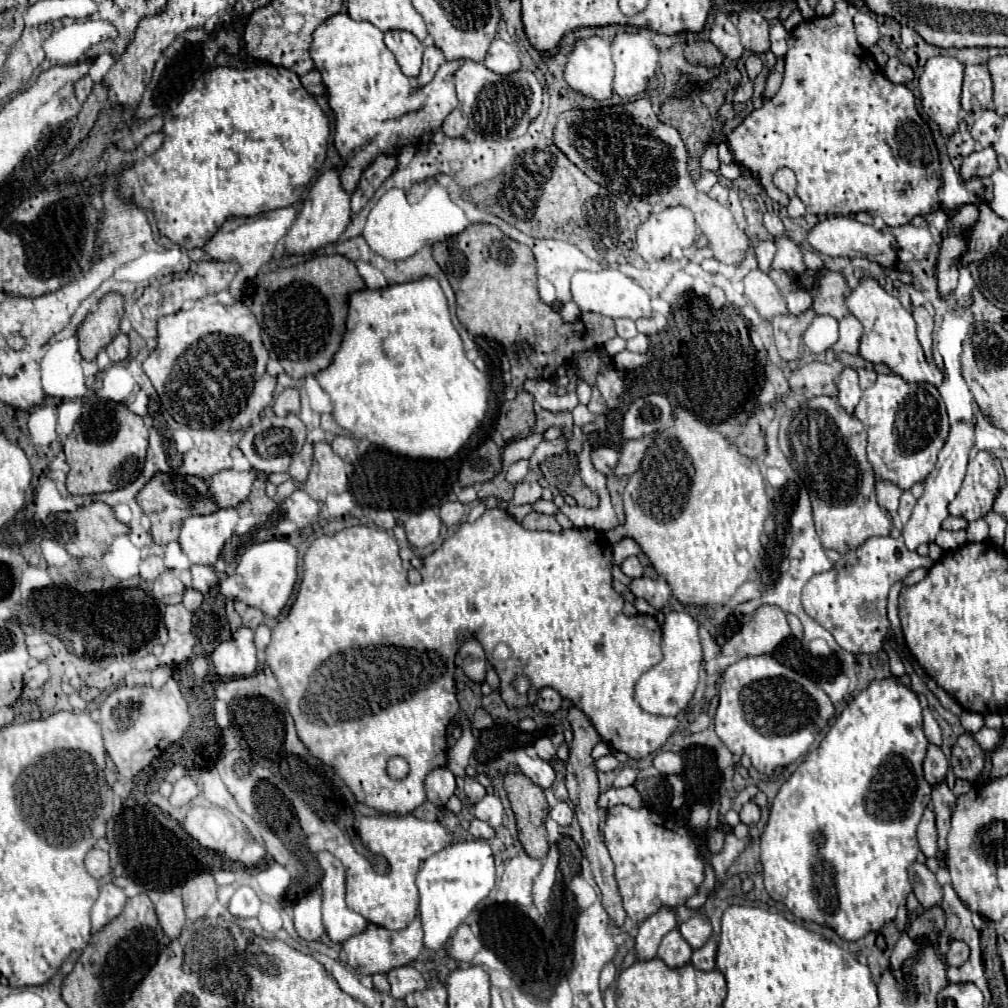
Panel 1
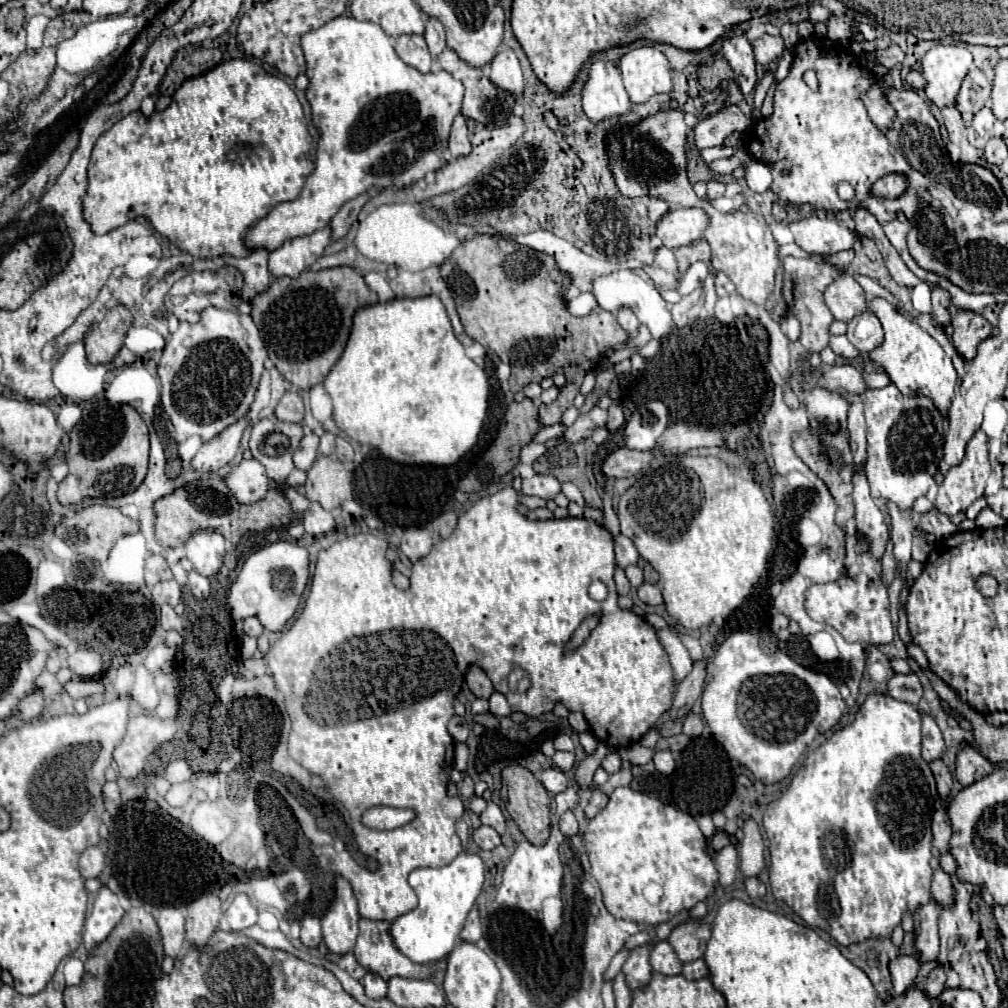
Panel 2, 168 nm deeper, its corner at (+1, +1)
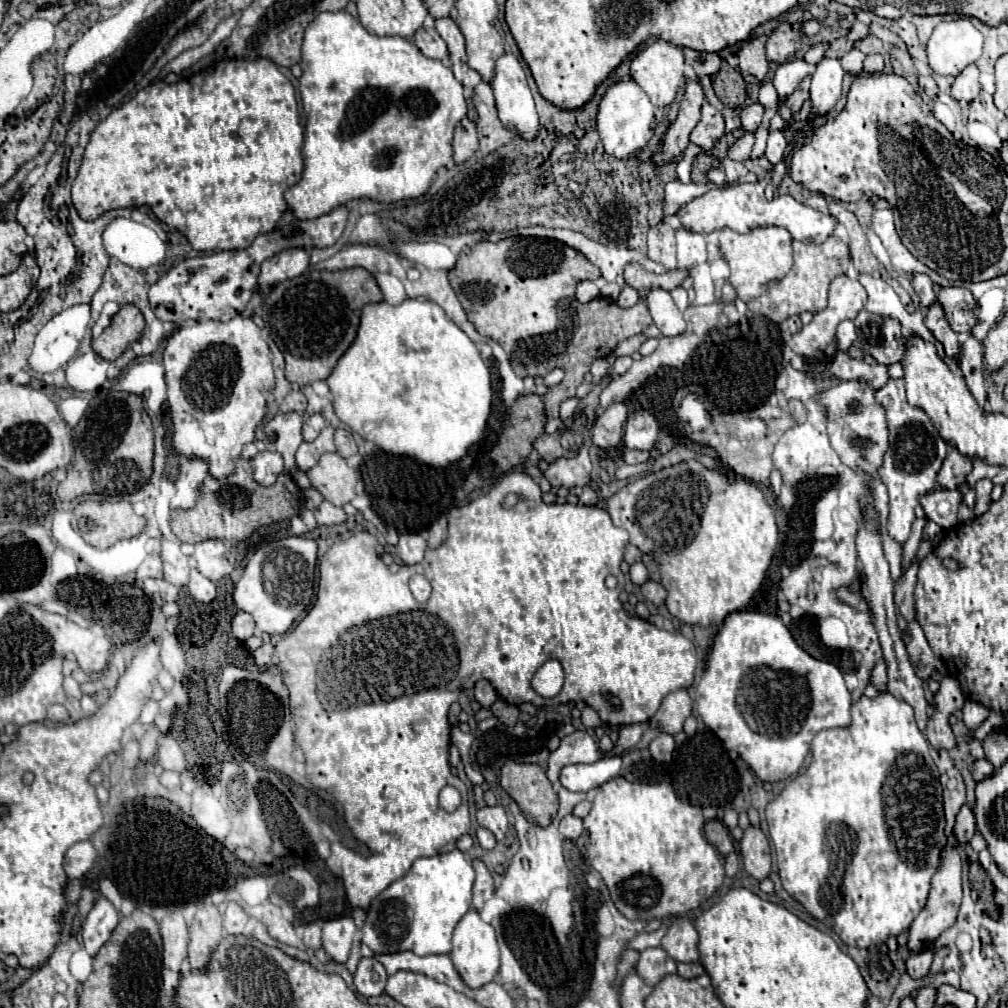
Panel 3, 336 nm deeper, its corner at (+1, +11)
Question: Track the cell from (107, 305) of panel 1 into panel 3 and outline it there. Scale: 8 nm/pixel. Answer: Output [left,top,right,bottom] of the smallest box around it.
[92,304,144,360]

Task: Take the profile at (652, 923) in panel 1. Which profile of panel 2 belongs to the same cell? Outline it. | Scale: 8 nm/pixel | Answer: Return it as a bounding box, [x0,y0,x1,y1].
[622,944,652,992]

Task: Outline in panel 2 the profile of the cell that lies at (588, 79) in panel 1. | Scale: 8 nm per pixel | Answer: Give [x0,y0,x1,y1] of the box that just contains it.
[582,62,632,124]

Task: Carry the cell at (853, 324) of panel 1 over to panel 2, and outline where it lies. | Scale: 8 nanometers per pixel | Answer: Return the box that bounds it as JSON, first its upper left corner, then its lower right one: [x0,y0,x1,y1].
[846,312,884,354]

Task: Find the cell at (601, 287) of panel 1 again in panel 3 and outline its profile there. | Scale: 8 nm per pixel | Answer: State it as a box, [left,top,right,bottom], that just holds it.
[644,288,686,336]

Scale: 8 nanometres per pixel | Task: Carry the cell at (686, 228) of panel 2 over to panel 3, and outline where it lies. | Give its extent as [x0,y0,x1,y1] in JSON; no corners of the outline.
[678,184,836,242]

